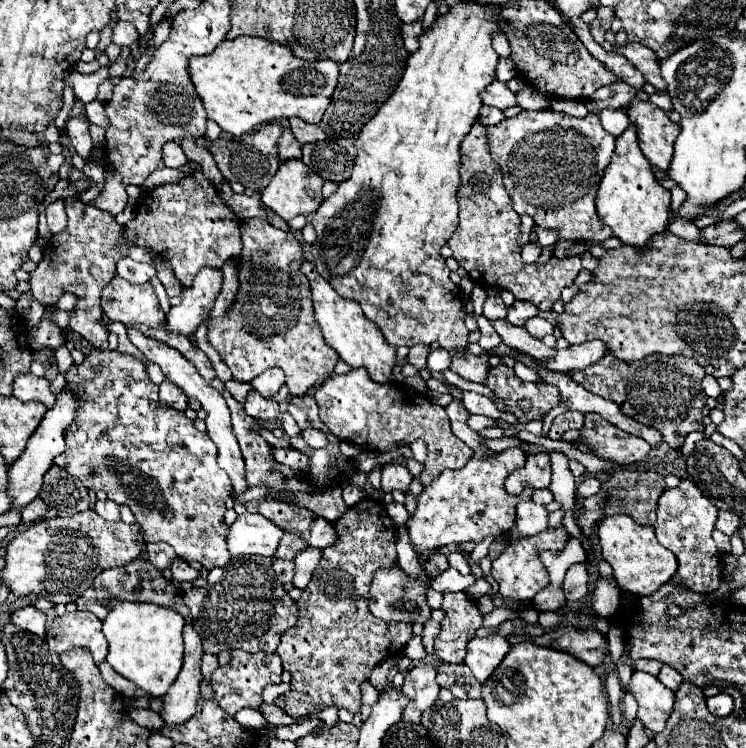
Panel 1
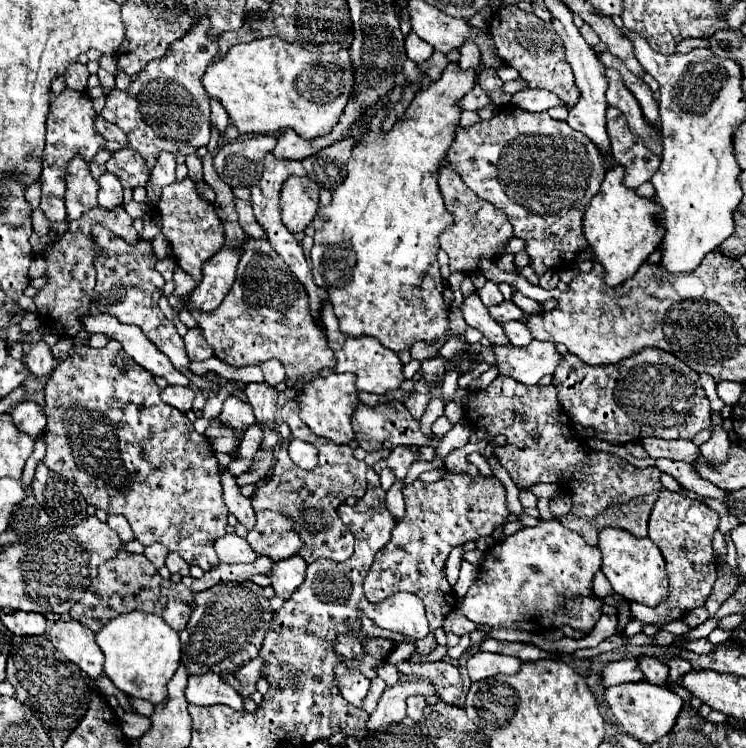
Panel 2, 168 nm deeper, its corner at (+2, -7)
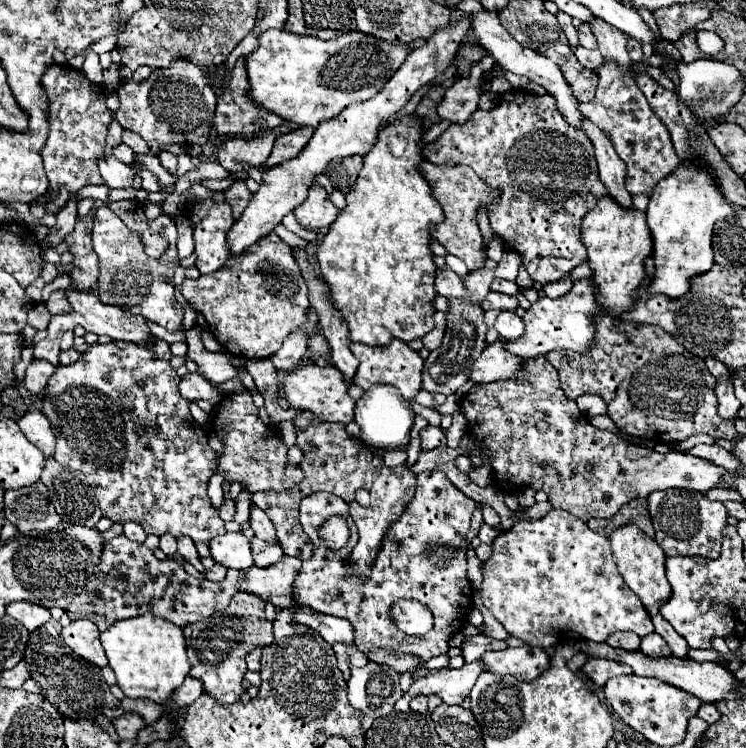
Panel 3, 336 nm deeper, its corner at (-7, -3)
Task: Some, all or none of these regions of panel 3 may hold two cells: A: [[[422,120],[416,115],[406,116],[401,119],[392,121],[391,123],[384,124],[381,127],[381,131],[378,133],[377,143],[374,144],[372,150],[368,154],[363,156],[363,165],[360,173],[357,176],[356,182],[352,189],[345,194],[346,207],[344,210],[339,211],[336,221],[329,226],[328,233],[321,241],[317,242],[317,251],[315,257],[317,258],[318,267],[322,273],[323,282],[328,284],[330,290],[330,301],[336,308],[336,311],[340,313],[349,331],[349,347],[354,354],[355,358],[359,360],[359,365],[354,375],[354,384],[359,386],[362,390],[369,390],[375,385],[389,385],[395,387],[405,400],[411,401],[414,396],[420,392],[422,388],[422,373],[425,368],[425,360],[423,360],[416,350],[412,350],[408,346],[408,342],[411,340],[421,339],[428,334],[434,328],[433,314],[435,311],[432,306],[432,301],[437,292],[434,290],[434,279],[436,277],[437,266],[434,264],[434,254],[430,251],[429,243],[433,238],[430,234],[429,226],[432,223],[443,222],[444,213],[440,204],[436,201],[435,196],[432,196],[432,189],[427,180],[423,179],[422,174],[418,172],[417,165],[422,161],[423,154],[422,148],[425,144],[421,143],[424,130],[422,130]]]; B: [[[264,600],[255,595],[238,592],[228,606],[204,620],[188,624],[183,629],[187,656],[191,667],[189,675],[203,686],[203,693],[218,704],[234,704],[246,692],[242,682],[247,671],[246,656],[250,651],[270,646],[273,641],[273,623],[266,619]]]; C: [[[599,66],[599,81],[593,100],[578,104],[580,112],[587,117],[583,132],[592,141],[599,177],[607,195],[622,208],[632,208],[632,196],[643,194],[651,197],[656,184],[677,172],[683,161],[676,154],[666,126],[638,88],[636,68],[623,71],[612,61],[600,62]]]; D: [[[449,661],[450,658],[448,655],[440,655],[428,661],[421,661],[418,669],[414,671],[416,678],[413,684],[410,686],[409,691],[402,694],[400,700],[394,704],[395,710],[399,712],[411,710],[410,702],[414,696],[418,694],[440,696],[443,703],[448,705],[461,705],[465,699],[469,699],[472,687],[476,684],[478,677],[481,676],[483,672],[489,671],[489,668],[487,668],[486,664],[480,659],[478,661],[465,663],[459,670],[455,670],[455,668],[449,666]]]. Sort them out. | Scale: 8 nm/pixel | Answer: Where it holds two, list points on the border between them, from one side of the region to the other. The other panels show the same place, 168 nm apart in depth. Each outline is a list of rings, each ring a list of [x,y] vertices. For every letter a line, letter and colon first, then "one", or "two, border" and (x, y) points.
A: two, border (350, 342), (385, 345), (392, 339), (399, 338), (407, 343)
B: one
C: two, border (587, 119), (606, 136), (615, 153), (624, 164), (624, 184), (632, 195)
D: two, border (449, 666), (432, 671), (416, 676)

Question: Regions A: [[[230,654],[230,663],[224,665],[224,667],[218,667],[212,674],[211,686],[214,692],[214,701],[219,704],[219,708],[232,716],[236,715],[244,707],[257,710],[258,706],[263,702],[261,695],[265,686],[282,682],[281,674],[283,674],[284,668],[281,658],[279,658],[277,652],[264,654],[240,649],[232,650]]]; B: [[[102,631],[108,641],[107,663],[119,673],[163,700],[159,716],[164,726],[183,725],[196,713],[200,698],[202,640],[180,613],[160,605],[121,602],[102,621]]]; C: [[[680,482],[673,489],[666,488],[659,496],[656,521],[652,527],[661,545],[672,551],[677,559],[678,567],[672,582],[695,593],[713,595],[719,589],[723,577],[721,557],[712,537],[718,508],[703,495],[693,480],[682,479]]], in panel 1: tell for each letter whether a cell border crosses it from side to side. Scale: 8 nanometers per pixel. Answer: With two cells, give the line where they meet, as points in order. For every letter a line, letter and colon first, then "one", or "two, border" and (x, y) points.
A: one
B: two, border (186, 622), (182, 630), (183, 654), (181, 666), (178, 674), (162, 697)
C: one

